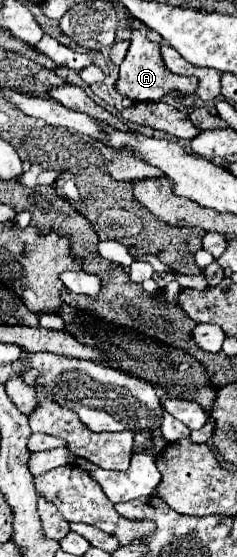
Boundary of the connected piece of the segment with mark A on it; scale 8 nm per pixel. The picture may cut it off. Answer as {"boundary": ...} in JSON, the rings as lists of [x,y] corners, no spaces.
{"boundary":[[[133,29],[131,47],[127,51],[127,57],[123,59],[123,63],[119,67],[119,79],[117,79],[117,85],[115,85],[115,89],[121,95],[125,95],[133,101],[155,101],[155,99],[161,99],[163,95],[167,95],[171,89],[177,89],[183,95],[191,95],[191,93],[195,93],[197,83],[199,83],[197,77],[183,77],[183,75],[171,73],[163,65],[163,59],[159,55],[159,45],[149,41],[145,33]]]}

